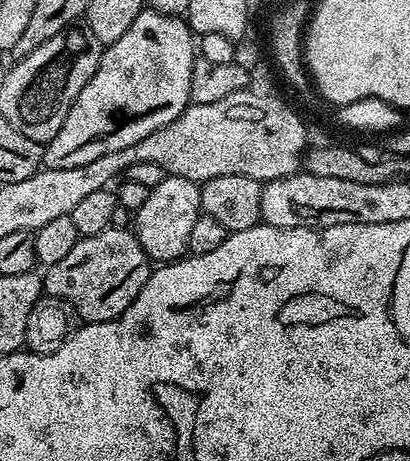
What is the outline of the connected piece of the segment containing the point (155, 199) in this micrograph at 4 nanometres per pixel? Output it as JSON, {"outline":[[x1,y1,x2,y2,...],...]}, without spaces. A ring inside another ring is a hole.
{"outline":[[170,174,165,176,159,185,150,189,147,200,143,200,143,208,139,208,132,215,131,229,137,235,139,244,150,263,168,264,186,257,191,240,191,228,200,214,200,185]]}

